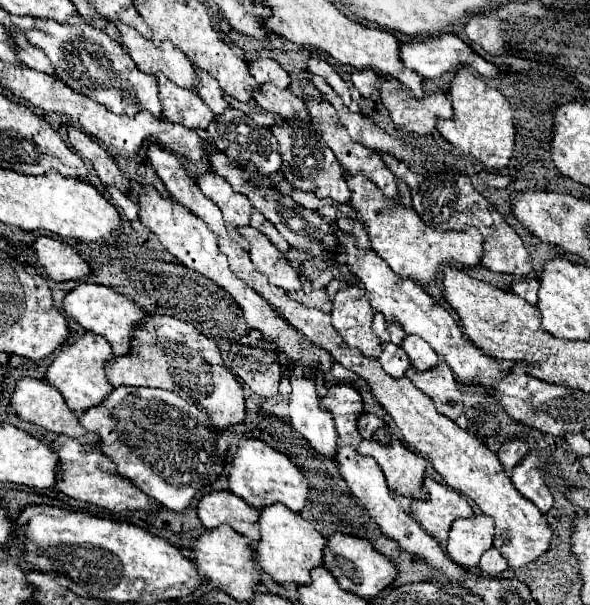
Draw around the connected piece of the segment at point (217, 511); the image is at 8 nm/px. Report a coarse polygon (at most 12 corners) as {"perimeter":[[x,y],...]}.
{"perimeter":[[233,492],[203,496],[197,512],[207,530],[227,524],[259,540],[259,510]]}

